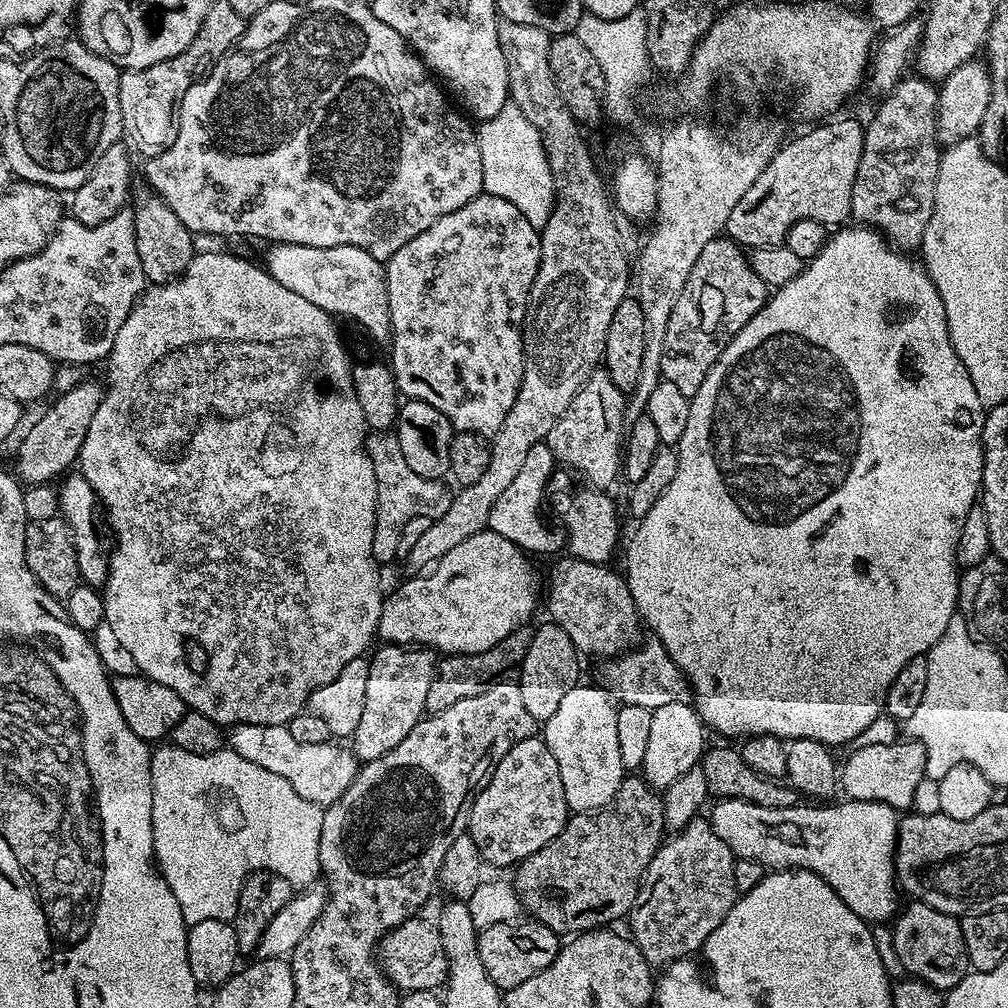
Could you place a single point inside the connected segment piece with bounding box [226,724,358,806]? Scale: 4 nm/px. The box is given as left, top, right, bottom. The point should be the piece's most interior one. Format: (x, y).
(322, 773)

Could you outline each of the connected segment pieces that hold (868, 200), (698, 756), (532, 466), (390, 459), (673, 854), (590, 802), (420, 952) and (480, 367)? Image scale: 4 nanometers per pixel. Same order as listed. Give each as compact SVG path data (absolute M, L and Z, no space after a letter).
M904 78L879 102L872 121L867 121L862 146L862 162L854 178L851 219L883 234L901 253L912 254L920 247L926 234L926 222L934 210L934 190L938 182L941 145L936 138L937 89L923 78Z
M682 701L670 702L670 706L658 706L651 709L648 717L648 737L642 749L644 772L642 779L652 788L669 788L682 774L697 767L706 751L704 744L706 729L692 704Z
M541 442L530 446L524 464L514 477L514 482L510 482L510 486L506 486L506 490L502 490L498 502L494 502L494 510L490 510L488 528L502 534L502 538L510 538L510 542L514 542L529 554L556 552L559 548L561 551L566 544L565 537L563 535L555 536L544 525L544 520L540 517L540 507L543 509L546 504L548 480L552 477L557 464L558 461L549 450L547 443Z
M372 434L367 437L368 457L374 466L374 478L378 482L378 502L376 503L376 521L374 522L374 546L372 557L377 565L385 566L395 556L401 555L400 539L402 530L410 518L424 516L428 521L438 519L446 510L450 510L453 493L448 492L444 480L427 480L422 474L414 474L410 466L406 466L406 458L402 458L402 450L398 446L395 435Z
M711 819L691 820L673 836L676 837L672 841L669 839L656 849L640 881L632 911L626 917L627 923L632 923L631 939L653 966L667 966L675 960L695 957L706 938L722 926L738 899L734 882L737 857L714 834Z
M584 682L570 690L570 694L562 698L558 710L542 724L542 738L550 754L554 754L554 762L558 762L562 790L566 790L566 802L573 813L605 808L626 779L626 749L618 742L617 705L603 687L595 687Z
M417 914L402 922L385 934L378 945L378 963L390 983L401 993L440 990L448 979L448 959L446 950L442 950L442 938L435 923L422 917Z
M481 194L474 197L466 206L454 210L454 214L446 214L434 222L418 238L410 238L402 250L398 250L386 261L386 290L388 291L388 309L390 310L390 326L392 327L392 360L390 367L393 378L399 388L399 395L409 400L427 402L434 410L442 410L456 432L472 432L481 438L491 438L498 434L498 426L502 426L506 414L510 414L510 406L514 406L514 398L518 398L518 390L524 373L524 311L528 305L530 286L538 274L540 265L540 232L537 225L526 222L522 210L514 206L514 202L506 202L506 198Z

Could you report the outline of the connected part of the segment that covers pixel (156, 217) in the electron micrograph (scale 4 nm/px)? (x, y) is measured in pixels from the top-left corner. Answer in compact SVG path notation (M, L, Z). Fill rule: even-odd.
M147 195L137 198L136 208L134 207L132 212L134 238L138 246L138 262L142 262L145 281L152 283L153 280L156 284L167 285L177 276L181 276L186 266L190 266L194 255L194 247L192 248L194 233L185 226L182 218L178 218L178 214L174 214L174 210L170 210L163 195Z

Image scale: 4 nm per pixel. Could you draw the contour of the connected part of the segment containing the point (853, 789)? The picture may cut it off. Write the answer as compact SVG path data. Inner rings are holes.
M919 742L886 746L856 746L838 772L838 784L850 800L877 800L897 810L911 809L918 784L925 778L924 748Z

